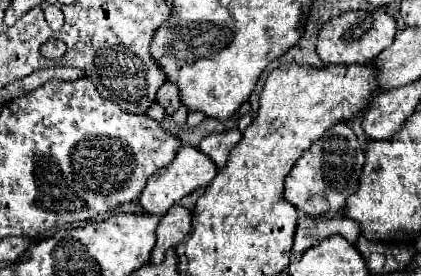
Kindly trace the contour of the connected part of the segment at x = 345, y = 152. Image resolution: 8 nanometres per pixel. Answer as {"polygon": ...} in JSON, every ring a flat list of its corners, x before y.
{"polygon":[[337,123,297,159,285,179,285,199,309,217,333,217,345,207,347,197,357,191,363,161,365,153,355,133,345,123]]}

